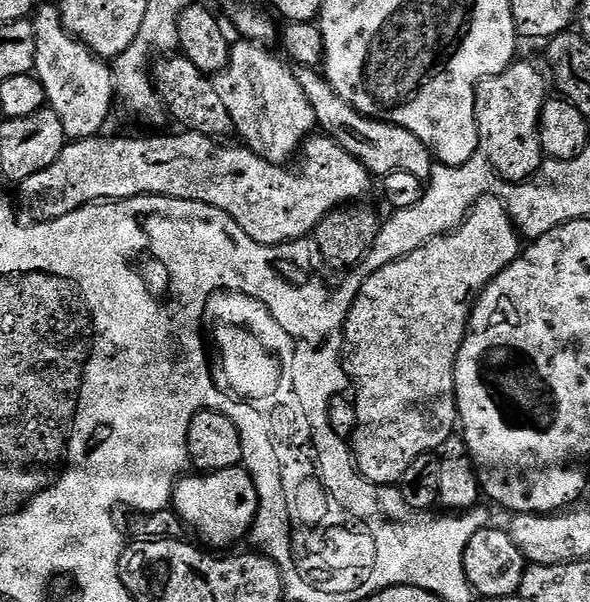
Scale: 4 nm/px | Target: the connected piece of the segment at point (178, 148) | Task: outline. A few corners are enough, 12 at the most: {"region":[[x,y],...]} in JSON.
{"region":[[204,133],[70,141],[20,182],[35,218],[103,201],[220,207],[309,238],[369,170],[329,135],[298,169]]}

